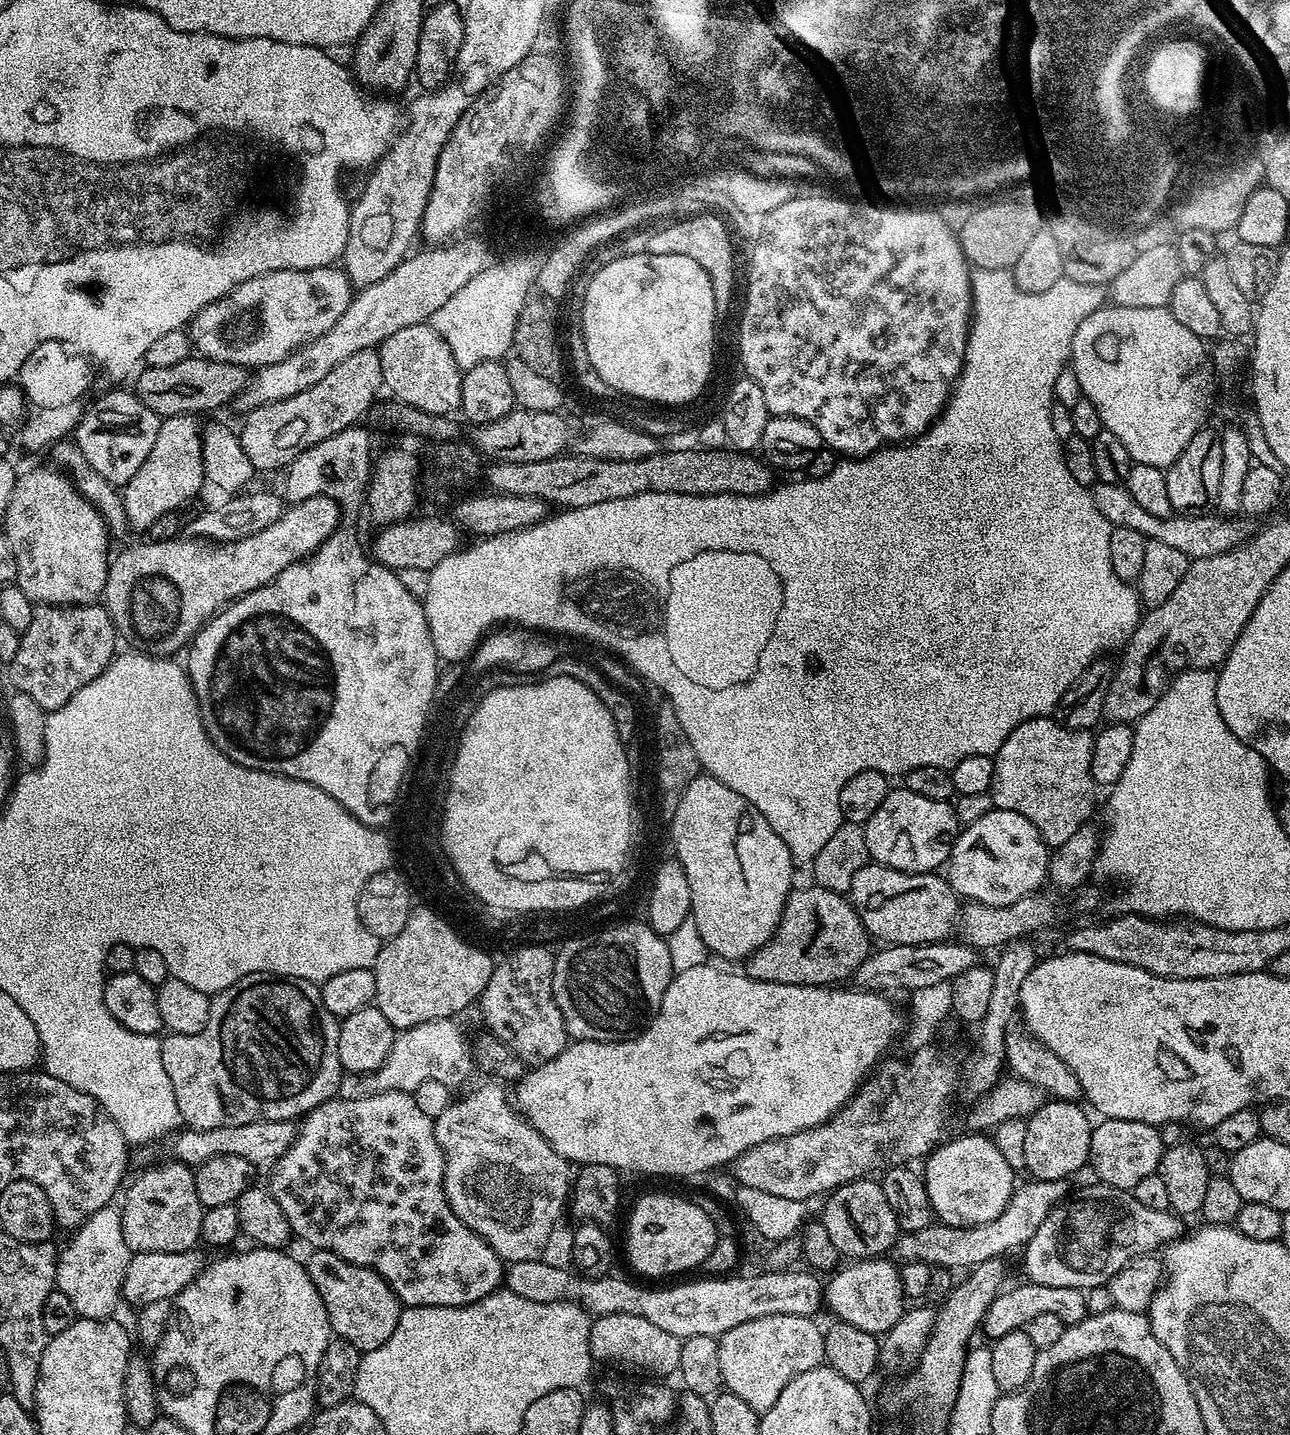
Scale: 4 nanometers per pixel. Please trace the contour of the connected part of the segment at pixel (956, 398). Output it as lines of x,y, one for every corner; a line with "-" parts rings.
1003,268
980,270
973,275
972,323
968,330
968,349
964,355
964,369
960,372
960,378
952,390
952,395
948,398
948,405
944,407
944,411
928,427
927,432
923,436
917,436
914,442
885,446
863,458
841,459
834,466
834,470
830,474
826,474
826,478
814,478
813,480
801,478
801,480
794,481
793,484
784,484
781,488
780,485
773,487
771,492
763,492
760,496
739,496
725,492
713,496
643,492
634,494
630,498
614,498
606,502
598,502
594,506
560,510
557,511
557,516
549,515
529,528
480,538
472,542
476,544
470,545
469,548
464,546
451,552
449,556
442,558
442,562
438,562
438,566
434,566
431,572
427,573
428,585
424,588
424,596
422,592
426,622
430,626
430,638
434,642
437,657
441,661
467,661
475,651
476,645
489,630
507,624
539,630
544,634
565,632
568,636
581,636
584,640
593,640
594,643
601,644
602,647
609,648
612,652
617,652
641,676
637,676
641,681
648,684
652,682
664,684
665,690
670,693
670,698
678,701
680,717
686,722
684,733
690,738
690,746
694,746
694,754
700,762
701,769
707,775
718,778
718,782
730,786
730,790
734,790
734,794
742,794
742,798
746,798
746,802
750,806
754,806
758,810
758,814
762,814
762,818
766,818
766,822
770,822
770,826
778,834
778,838
782,838
782,842
786,842
792,859
797,865
811,865
818,850
822,850
822,846
826,846
827,840
833,836
834,830
838,830
841,821
838,819
836,795
842,790
842,786
846,786
846,782
850,778
854,778
854,774
876,768
883,776
902,778
910,770
918,770
918,766
942,766
951,770
958,762
962,762
962,758
974,758
974,754
995,757
1002,742
1006,742
1006,738
1010,738
1010,730
1014,730
1014,726
1022,726
1022,722
1035,716
1055,713
1062,694
1066,694
1066,690
1070,690
1072,683
1097,660
1101,653
1110,651
1115,644
1123,645
1133,630
1140,625
1142,615
1142,605
1137,589
1131,583
1120,580
1118,574
1114,574
1114,570
1110,566
1112,523
1106,518
1102,518
1102,514
1098,514
1098,506
1094,506
1091,491
1083,488
1070,474
1070,470
1066,470
1064,445
1058,438
1058,434
1054,434
1050,423
1050,406
1054,402
1054,376
1062,374
1062,370
1069,363
1074,334
1078,330
1078,326
1087,316
1094,314
1094,310
1098,310
1105,303
1106,292
1101,285
1087,284
1080,278
1055,280
1053,279
1051,283
1039,290
1025,290
1020,287
1013,273

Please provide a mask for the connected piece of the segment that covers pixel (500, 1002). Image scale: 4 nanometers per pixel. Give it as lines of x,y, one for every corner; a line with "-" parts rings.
525,943
514,948
493,967
490,982
486,982
478,1001
480,1016
488,1027
485,1029
510,1046
526,1066
550,1062
570,1043
562,1010
558,1010
554,998
555,961
553,949
543,943

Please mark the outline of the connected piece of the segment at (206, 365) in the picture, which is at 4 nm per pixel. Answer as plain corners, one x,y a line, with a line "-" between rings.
199,354
187,356
174,366
145,367
143,371
135,377
137,378
134,385
135,394
143,404
150,406
150,410
154,410
154,414
161,418
212,412
215,408
231,405
244,391
250,379
249,369
242,367
241,364
214,362

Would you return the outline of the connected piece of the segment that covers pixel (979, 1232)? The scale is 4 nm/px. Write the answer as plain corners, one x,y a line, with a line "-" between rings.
1029,1179
1027,1183
1021,1188
1020,1185
1013,1187
1006,1210
1002,1210
1002,1214
998,1214
994,1222
969,1228
955,1228
949,1224
934,1222
926,1226
926,1230
914,1230
897,1235
896,1243
890,1249
891,1255
901,1265
918,1262
949,1270
971,1270
986,1262
986,1258
1007,1257
1008,1252
1014,1251
1015,1248
1016,1251
1023,1249
1024,1245
1030,1242
1030,1238
1034,1238
1038,1226
1042,1226
1042,1222
1046,1222
1053,1208
1063,1201
1060,1199
1067,1194
1070,1186
1068,1180

